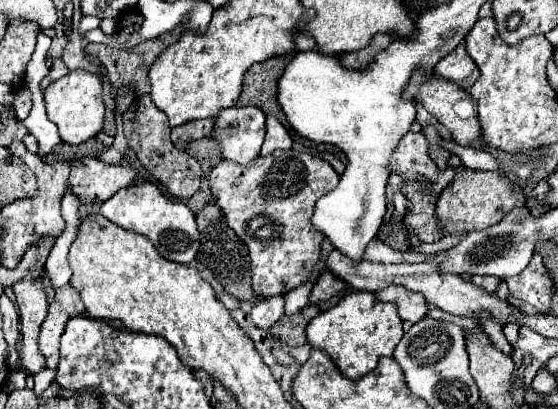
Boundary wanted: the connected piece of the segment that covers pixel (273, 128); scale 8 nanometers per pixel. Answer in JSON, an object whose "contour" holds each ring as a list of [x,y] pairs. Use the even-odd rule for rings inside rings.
{"contour":[[[267,116],[267,134],[265,134],[265,142],[261,148],[261,156],[267,156],[277,148],[289,150],[291,144],[293,144],[293,140],[291,140],[287,128],[275,116]]]}

